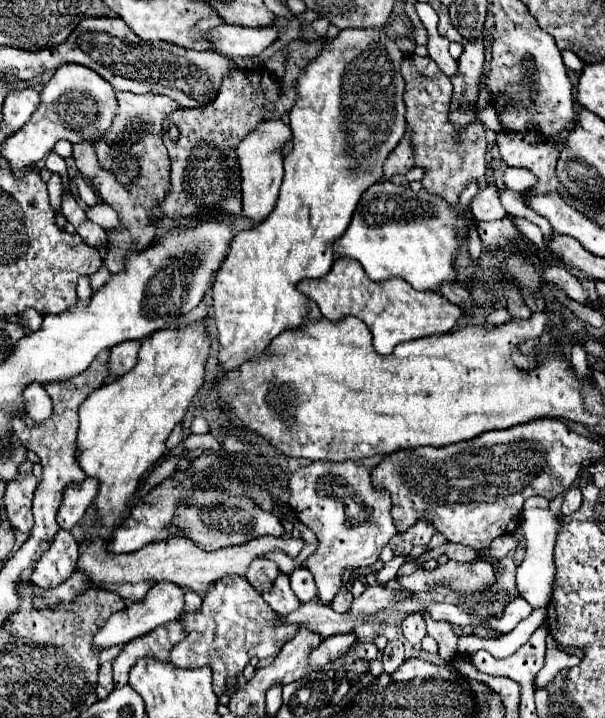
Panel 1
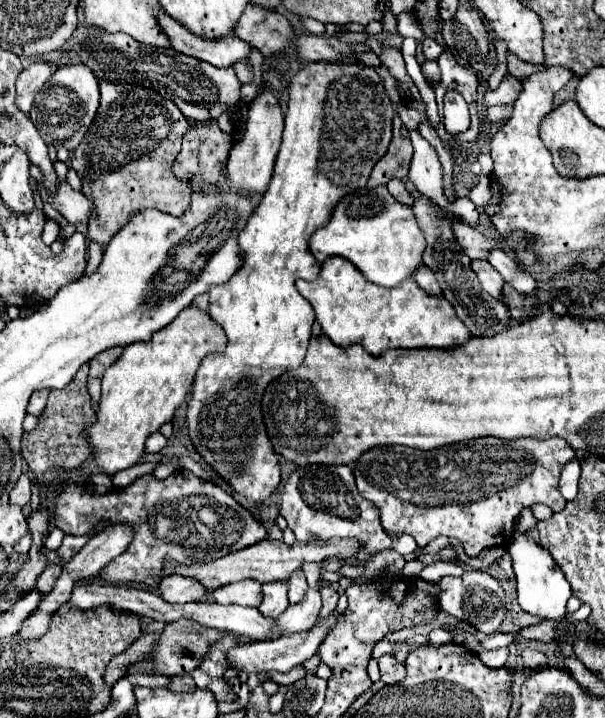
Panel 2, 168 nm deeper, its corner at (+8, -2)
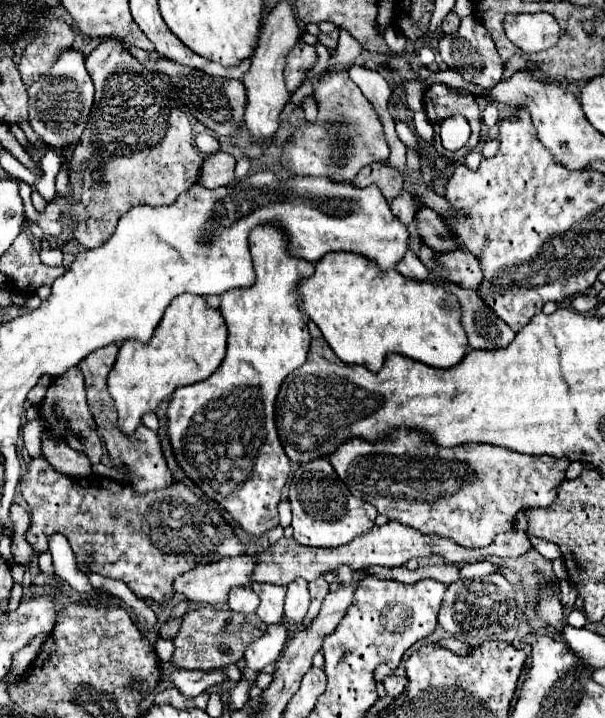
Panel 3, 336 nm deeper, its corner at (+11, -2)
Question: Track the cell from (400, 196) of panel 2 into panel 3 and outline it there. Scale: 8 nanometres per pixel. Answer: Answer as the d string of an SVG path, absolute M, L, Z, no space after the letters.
M400 192L392 202L390 208L394 212L394 216L398 216L406 226L412 226L416 222L416 210L418 210L418 202L408 194L408 192Z

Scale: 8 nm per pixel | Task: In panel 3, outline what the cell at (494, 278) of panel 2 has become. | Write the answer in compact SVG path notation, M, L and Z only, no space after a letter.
M454 250L454 252L444 252L438 256L442 274L446 280L452 280L456 284L462 284L466 288L480 286L482 282L482 266L480 260L474 254L468 254L464 250Z

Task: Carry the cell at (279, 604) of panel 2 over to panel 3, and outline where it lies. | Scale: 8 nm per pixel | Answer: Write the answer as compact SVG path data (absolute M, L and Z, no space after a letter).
M252 584L252 590L260 596L260 606L256 610L256 616L264 624L278 624L282 622L282 606L284 606L284 594L286 586L274 586L274 584Z

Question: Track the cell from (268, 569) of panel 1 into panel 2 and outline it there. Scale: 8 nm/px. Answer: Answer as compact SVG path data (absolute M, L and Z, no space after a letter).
M243 580L243 582L235 582L231 586L221 586L221 588L213 590L213 598L219 604L239 604L239 606L257 608L261 604L261 584Z

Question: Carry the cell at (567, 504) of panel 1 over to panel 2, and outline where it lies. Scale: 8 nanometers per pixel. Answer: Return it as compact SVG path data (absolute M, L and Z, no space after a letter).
M571 460L563 472L561 472L561 480L559 480L559 490L561 490L561 496L565 500L573 500L577 496L577 482L579 482L579 472L581 472L581 466L579 466L579 460Z

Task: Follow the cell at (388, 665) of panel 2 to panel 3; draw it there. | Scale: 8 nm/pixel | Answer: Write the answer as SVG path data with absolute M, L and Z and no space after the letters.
M386 676L384 678L384 688L386 688L386 694L390 698L396 698L398 694L402 694L406 690L406 676Z

